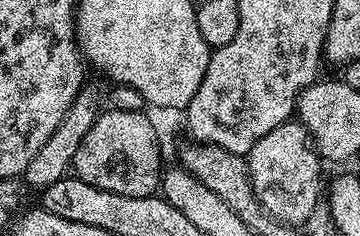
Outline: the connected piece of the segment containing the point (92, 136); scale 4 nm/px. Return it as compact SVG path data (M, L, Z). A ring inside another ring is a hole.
M104 109L98 115L81 140L81 148L77 148L77 156L73 159L74 177L85 180L85 184L93 184L93 188L105 188L105 192L117 192L117 196L152 196L161 186L161 165L159 166L159 134L155 126L146 118L143 110L117 111Z

